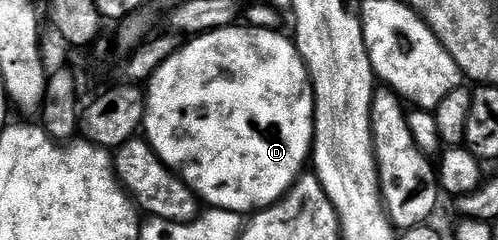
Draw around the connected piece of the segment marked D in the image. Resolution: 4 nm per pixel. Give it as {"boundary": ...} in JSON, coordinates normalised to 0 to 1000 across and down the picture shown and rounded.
{"boundary":[[[478,96],[456,121],[434,121],[390,150],[373,167],[355,221],[337,238],[327,279],[319,279],[299,325],[291,396],[287,571],[315,633],[323,675],[361,729],[414,858],[486,896],[506,896],[538,871],[562,821],[572,817],[596,742],[606,733],[610,704],[604,700],[616,688],[629,633],[629,346],[620,329],[620,283],[612,275],[594,183],[582,158],[578,171],[556,121],[510,121]]]}

